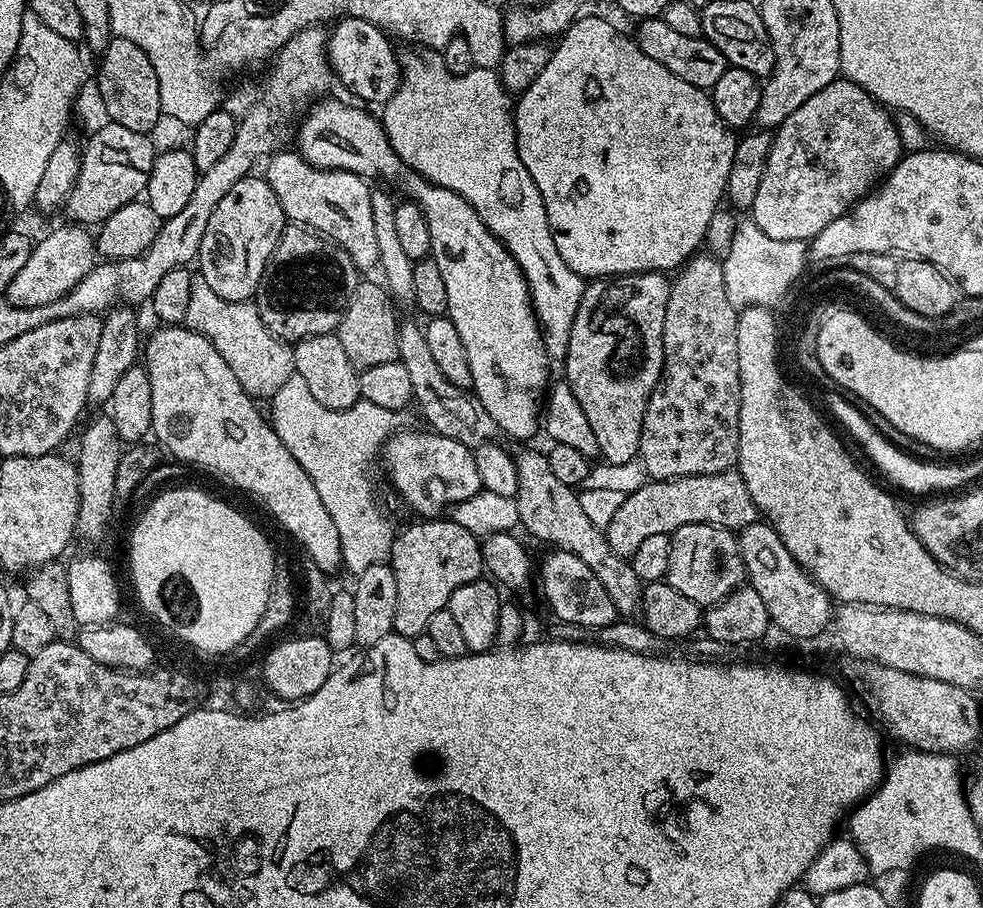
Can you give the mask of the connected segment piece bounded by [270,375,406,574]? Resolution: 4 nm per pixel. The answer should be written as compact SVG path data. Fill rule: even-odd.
M295 375L286 378L282 390L278 390L270 398L272 404L272 416L270 412L270 423L273 430L282 438L286 450L298 458L298 466L310 474L310 482L314 482L314 487L318 490L322 503L330 513L330 518L334 520L337 527L339 542L342 545L343 565L349 573L355 574L366 570L367 566L383 563L392 551L392 544L395 540L395 527L382 512L380 504L376 501L376 480L372 475L378 472L378 461L382 456L384 444L397 432L401 431L404 412L394 410L382 410L382 406L374 406L374 402L360 400L354 406L346 410L330 410L322 406L310 394L310 389L306 387L306 381L301 376Z

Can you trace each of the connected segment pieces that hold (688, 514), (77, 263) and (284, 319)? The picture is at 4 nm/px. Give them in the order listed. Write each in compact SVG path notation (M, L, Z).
M738 470L718 474L683 476L673 480L652 480L640 489L625 495L622 506L607 526L606 535L614 554L630 558L638 545L654 534L671 534L682 526L713 524L719 528L739 530L757 523L758 513L746 482Z
M84 226L72 227L76 228L56 228L33 243L30 259L26 261L26 266L22 266L22 271L15 276L14 282L10 282L8 287L6 295L11 304L19 308L46 306L46 302L54 302L54 298L62 298L62 294L74 290L74 286L78 286L78 282L82 282L82 278L86 278L86 274L90 274L90 270L96 267L98 253L93 233Z
M288 222L285 223L278 238L278 246L274 246L274 254L266 266L254 303L262 322L266 322L266 330L270 330L272 336L278 340L295 342L318 334L335 333L342 322L344 311L357 283L358 269L350 254L346 254L346 250L342 250L327 236L321 236L313 228Z

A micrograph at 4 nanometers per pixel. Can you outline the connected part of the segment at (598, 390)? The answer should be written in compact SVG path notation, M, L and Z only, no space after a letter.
M632 272L628 276L596 278L585 287L582 302L574 314L570 342L562 358L563 379L570 390L574 390L574 398L578 398L590 427L594 429L605 465L637 459L646 406L664 369L662 326L666 322L666 302L671 289L669 277L662 272Z

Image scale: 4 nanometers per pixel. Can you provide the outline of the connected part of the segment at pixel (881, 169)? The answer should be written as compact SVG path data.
M837 78L834 82L830 82L830 86L822 86L822 90L818 90L818 94L814 94L812 98L806 98L806 102L802 102L802 106L798 106L798 110L794 110L794 114L790 114L790 118L786 118L775 129L770 146L770 158L766 162L766 174L762 174L762 186L758 186L758 195L754 197L754 206L750 209L750 219L770 238L811 242L818 234L822 234L822 230L826 230L826 226L830 226L830 222L834 222L834 218L847 212L863 196L873 191L891 172L893 166L900 161L902 155L900 132L896 129L891 115L893 116L893 113L885 105L854 82Z

